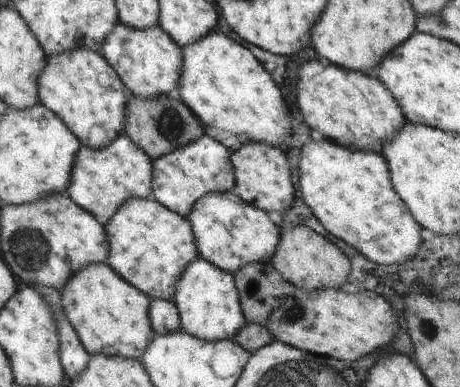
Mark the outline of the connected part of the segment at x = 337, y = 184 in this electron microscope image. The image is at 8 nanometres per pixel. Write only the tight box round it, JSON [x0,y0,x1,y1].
[299,139,424,265]

